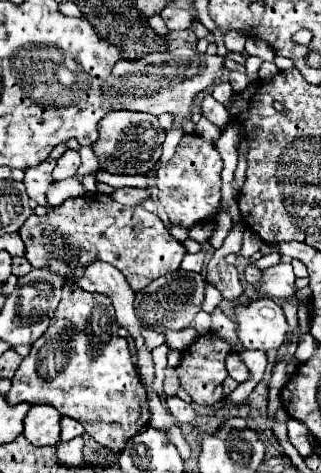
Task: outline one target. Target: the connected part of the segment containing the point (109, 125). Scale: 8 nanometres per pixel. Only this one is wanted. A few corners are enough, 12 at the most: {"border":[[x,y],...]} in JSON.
{"border":[[108,112],[92,146],[100,170],[148,174],[160,158],[150,114]]}

